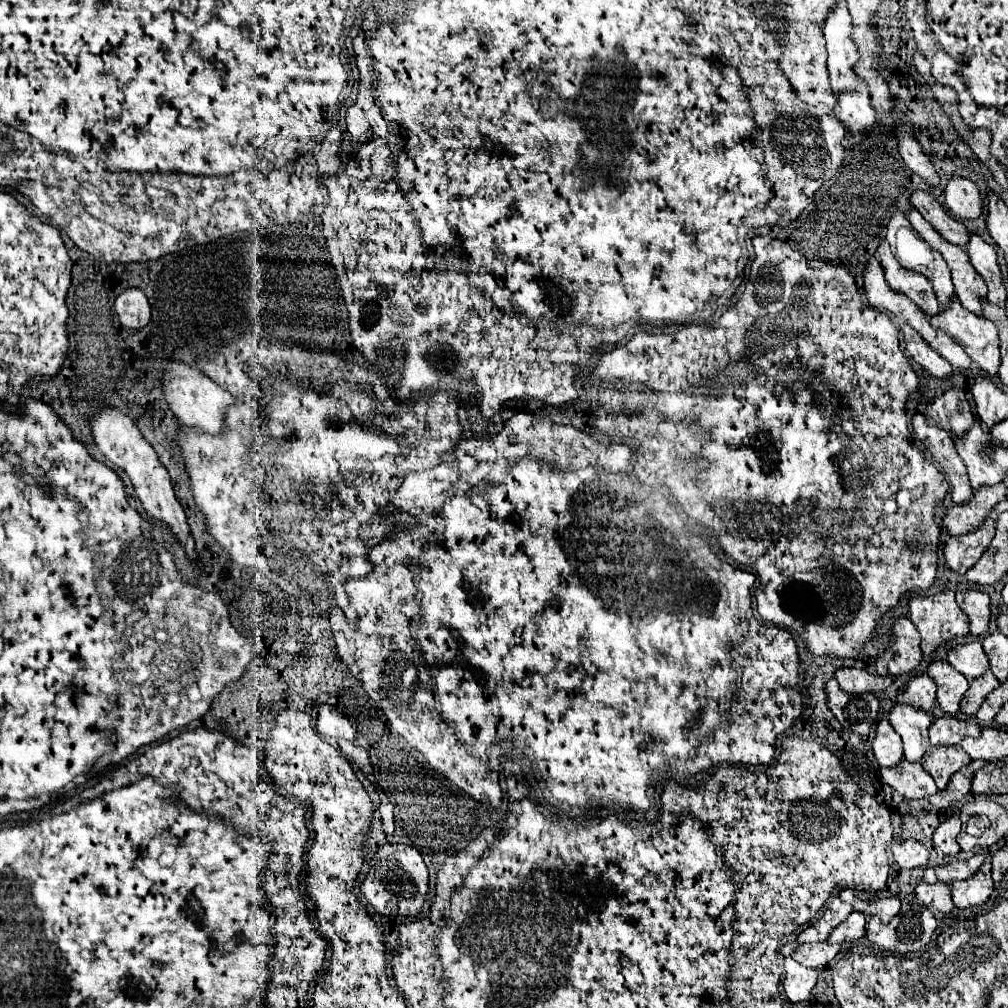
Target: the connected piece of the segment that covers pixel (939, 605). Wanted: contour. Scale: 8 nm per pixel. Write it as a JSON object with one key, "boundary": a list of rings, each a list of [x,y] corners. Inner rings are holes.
{"boundary":[[[952,589],[930,597],[912,595],[908,605],[910,619],[922,637],[924,655],[930,655],[936,647],[948,645],[952,639],[960,639],[968,633],[966,613],[958,607]]]}

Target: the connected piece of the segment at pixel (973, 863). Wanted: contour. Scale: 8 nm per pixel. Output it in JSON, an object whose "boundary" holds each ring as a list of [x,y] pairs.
{"boundary":[[[976,853],[968,859],[956,859],[950,861],[946,865],[938,865],[938,867],[926,867],[924,869],[924,879],[928,883],[936,883],[942,881],[946,885],[952,885],[958,879],[968,879],[970,875],[974,875],[978,871],[978,867],[982,865],[982,859],[986,859],[984,855]]]}

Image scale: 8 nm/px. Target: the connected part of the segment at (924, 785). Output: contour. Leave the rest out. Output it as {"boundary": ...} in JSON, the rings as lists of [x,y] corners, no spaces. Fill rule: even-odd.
{"boundary":[[[902,759],[894,767],[880,769],[880,773],[882,773],[882,779],[890,787],[894,787],[900,795],[904,795],[908,799],[924,799],[924,797],[938,793],[938,787],[936,787],[932,775],[928,771],[924,771],[924,767],[920,767],[920,763]]]}

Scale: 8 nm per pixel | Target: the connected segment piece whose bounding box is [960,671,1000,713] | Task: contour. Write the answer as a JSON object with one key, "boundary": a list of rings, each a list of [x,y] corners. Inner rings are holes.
{"boundary":[[[986,671],[986,675],[980,675],[978,679],[974,679],[960,703],[960,711],[962,713],[976,713],[982,705],[982,701],[986,699],[986,695],[996,689],[1000,683],[998,679],[994,679],[992,671]]]}

